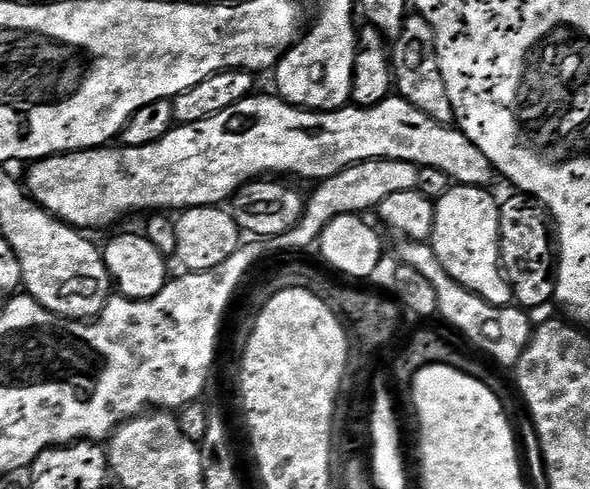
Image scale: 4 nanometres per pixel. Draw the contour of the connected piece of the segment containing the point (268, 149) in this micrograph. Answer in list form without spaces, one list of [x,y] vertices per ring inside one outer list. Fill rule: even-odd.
[[[252,94],[247,96],[241,102],[229,106],[209,118],[201,118],[201,122],[176,123],[164,136],[157,138],[157,142],[149,142],[149,146],[86,148],[80,152],[62,152],[59,156],[50,156],[44,160],[34,161],[28,167],[31,169],[27,172],[27,180],[25,179],[26,191],[39,207],[45,209],[55,219],[63,221],[64,224],[71,225],[72,228],[88,230],[87,228],[103,228],[106,224],[111,224],[114,220],[121,219],[122,216],[127,215],[129,212],[143,212],[146,208],[153,208],[151,210],[169,210],[167,208],[182,210],[185,208],[200,208],[201,206],[223,206],[230,201],[231,197],[243,185],[249,184],[253,180],[270,177],[272,174],[279,174],[275,172],[288,172],[291,176],[300,176],[303,180],[318,182],[333,178],[337,174],[341,174],[341,170],[366,160],[404,160],[419,168],[445,170],[445,174],[449,174],[449,178],[456,185],[468,184],[474,188],[490,185],[491,176],[493,177],[493,169],[489,158],[485,158],[485,154],[481,154],[481,150],[477,150],[477,146],[473,146],[473,142],[469,142],[469,138],[465,138],[465,134],[460,132],[458,127],[442,124],[441,122],[433,122],[433,118],[429,118],[429,114],[421,114],[421,110],[417,110],[417,106],[405,102],[403,97],[398,94],[388,96],[387,99],[381,101],[380,104],[373,105],[372,108],[348,106],[346,108],[338,108],[332,112],[312,112],[310,108],[296,108],[295,105],[288,104],[286,100],[275,94],[272,94],[272,96],[259,95]]]

